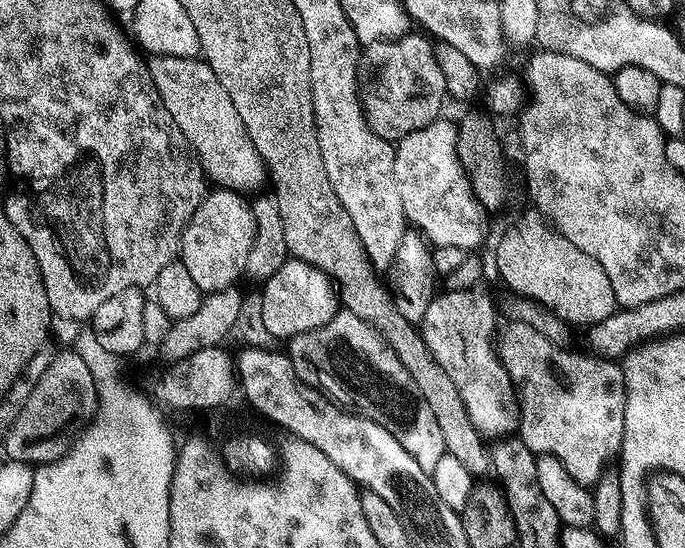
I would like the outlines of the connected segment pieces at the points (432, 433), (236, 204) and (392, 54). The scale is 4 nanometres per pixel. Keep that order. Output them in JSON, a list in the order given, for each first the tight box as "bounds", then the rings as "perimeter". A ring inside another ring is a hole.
[{"bounds":[286,310,446,474],"perimeter":[[[338,310],[330,322],[291,337],[286,344],[286,355],[303,384],[323,392],[341,409],[390,430],[398,438],[398,446],[424,472],[431,474],[434,466],[438,466],[438,458],[446,455],[442,429],[430,406],[418,394],[410,374],[406,374],[406,366],[398,362],[398,354],[362,318]]]},{"bounds":[179,187,256,293],"perimeter":[[[217,187],[205,195],[204,201],[194,210],[190,222],[180,234],[179,263],[190,270],[194,283],[201,293],[221,292],[233,287],[239,276],[245,275],[246,257],[254,246],[256,214],[243,195],[230,189]]]},{"bounds":[356,34,446,142],"perimeter":[[[409,34],[397,40],[383,40],[369,44],[360,53],[360,68],[356,72],[358,97],[364,111],[364,121],[373,135],[383,140],[399,142],[406,134],[422,130],[434,121],[441,119],[446,101],[442,72],[438,70],[434,44],[427,35]]]}]

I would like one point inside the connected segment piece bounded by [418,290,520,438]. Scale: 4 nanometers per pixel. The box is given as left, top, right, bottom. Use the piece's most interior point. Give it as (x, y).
(457, 328)

